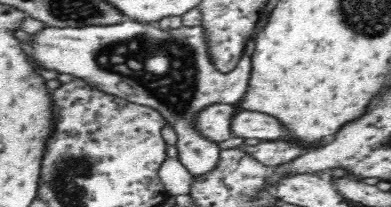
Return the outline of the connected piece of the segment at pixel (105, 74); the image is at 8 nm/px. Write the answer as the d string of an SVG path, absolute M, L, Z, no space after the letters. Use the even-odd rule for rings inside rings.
M134 21L116 23L116 25L89 25L86 27L52 27L47 26L38 36L34 37L32 45L24 45L26 55L31 59L42 59L38 63L40 68L56 70L60 74L71 74L83 79L86 83L104 91L110 95L116 95L131 103L150 107L159 112L167 125L172 127L177 135L175 143L177 158L184 168L190 172L193 179L204 178L214 172L220 161L220 144L210 140L202 130L196 128L196 117L200 111L204 111L217 104L239 105L247 95L249 80L252 76L252 58L244 54L236 68L227 74L220 73L212 66L210 54L208 54L208 40L204 37L204 29L198 27L178 27L176 30L161 31L154 25L140 25Z

